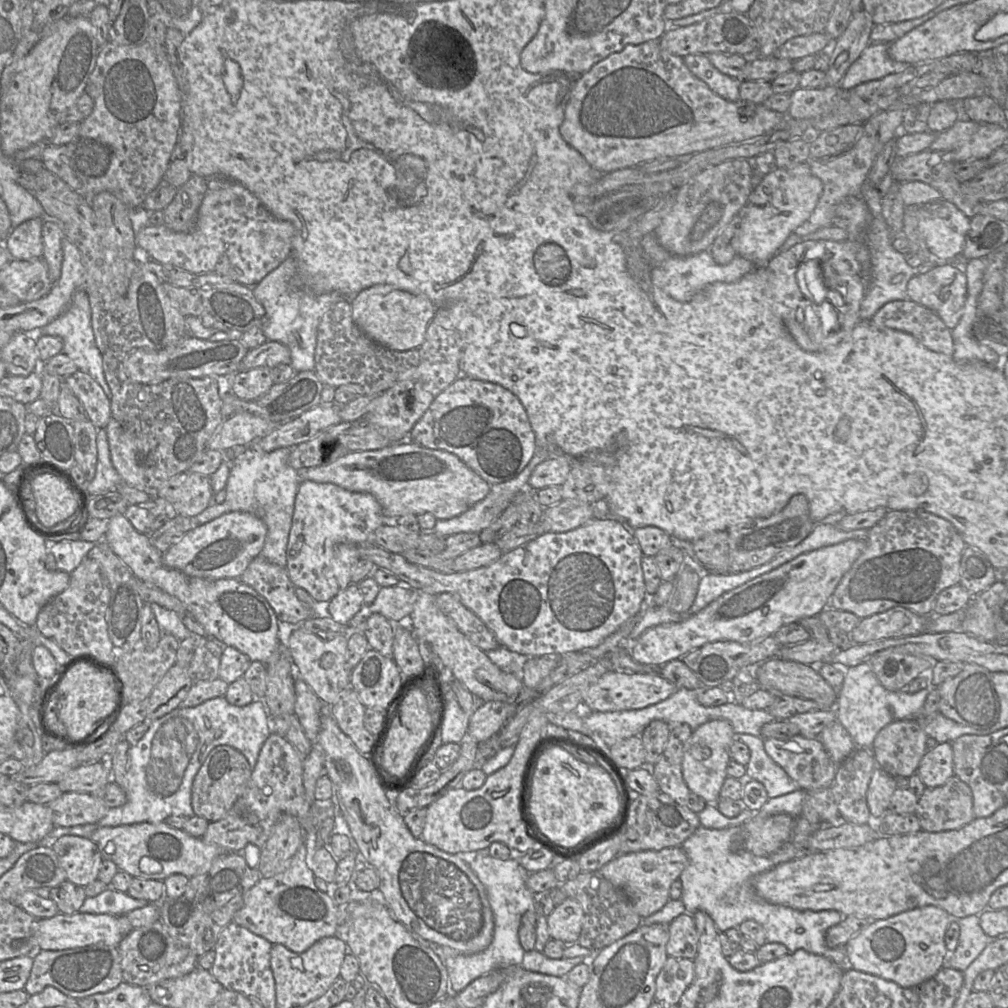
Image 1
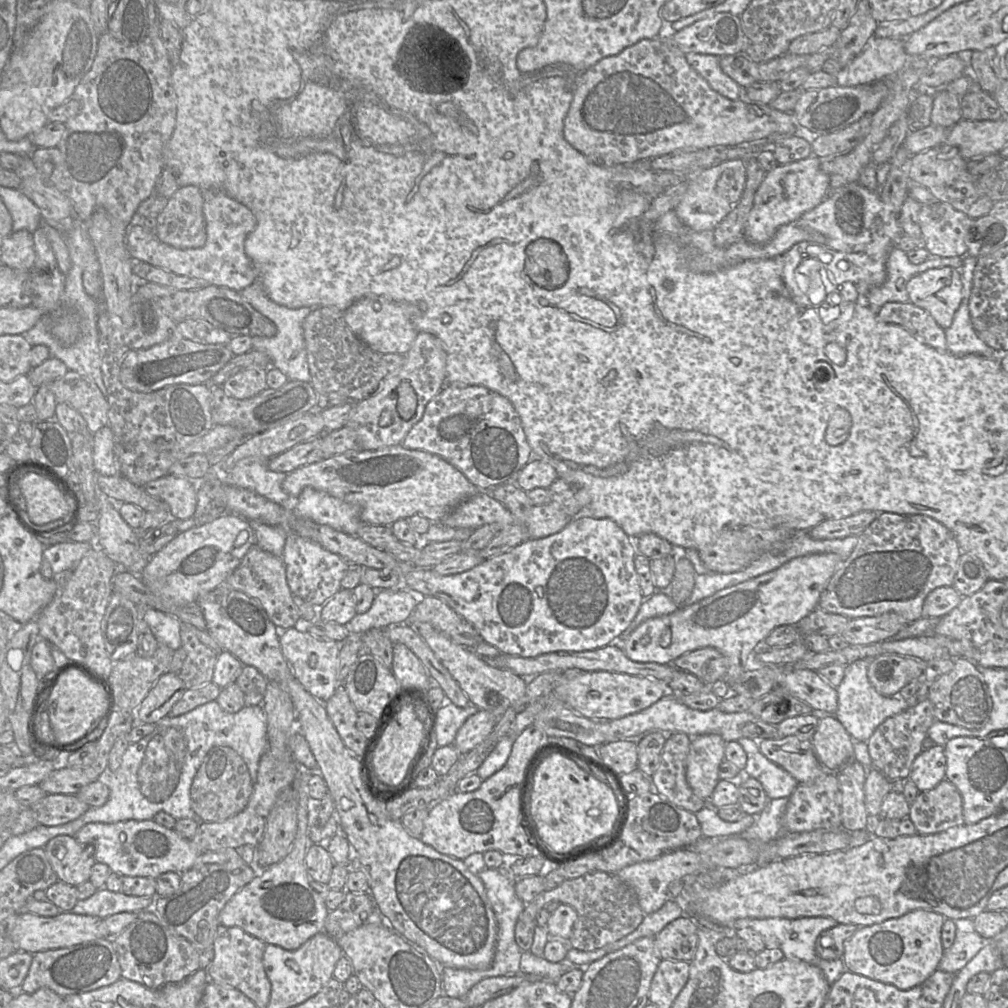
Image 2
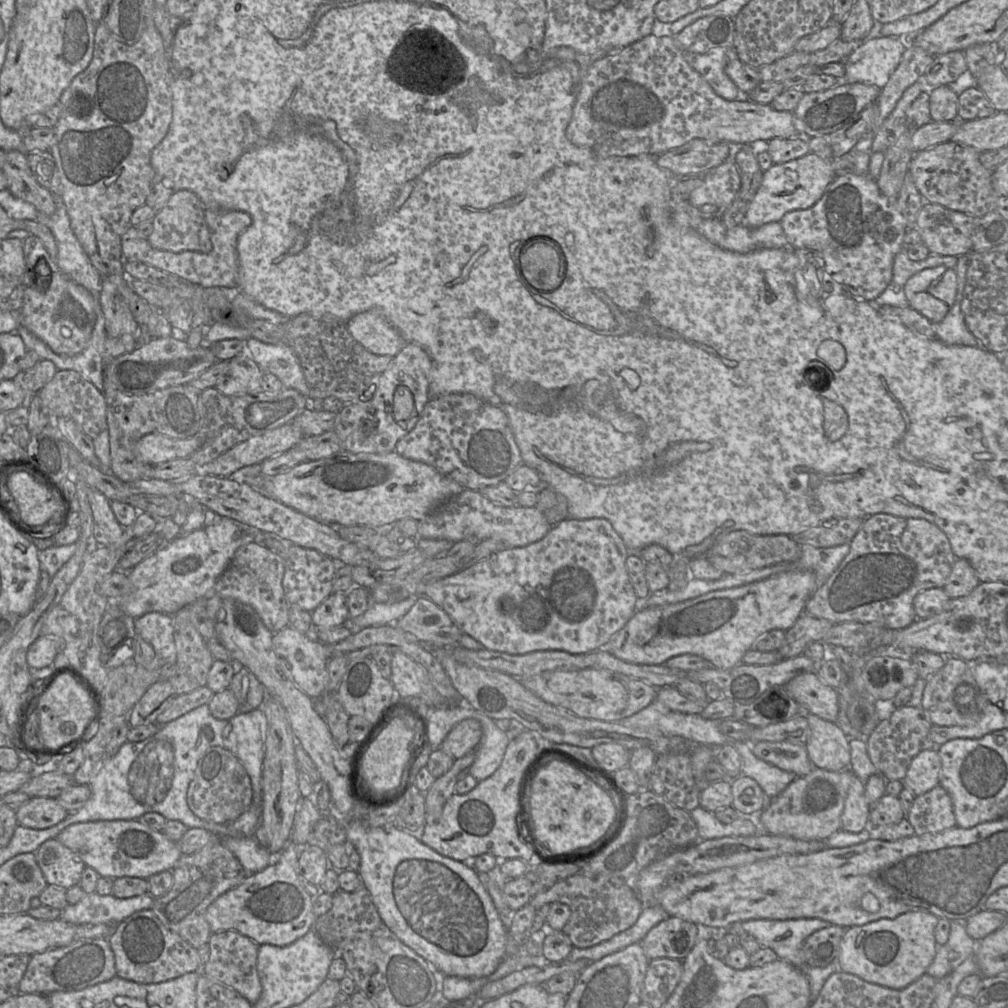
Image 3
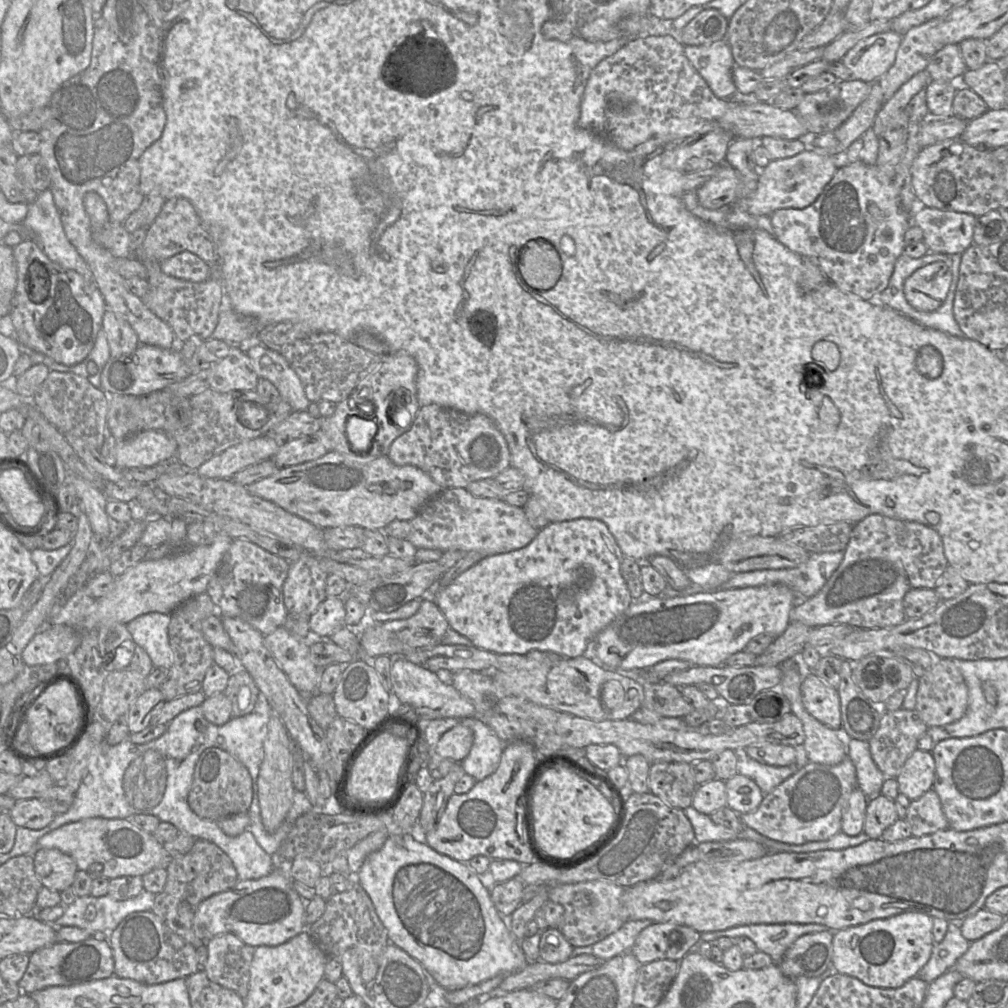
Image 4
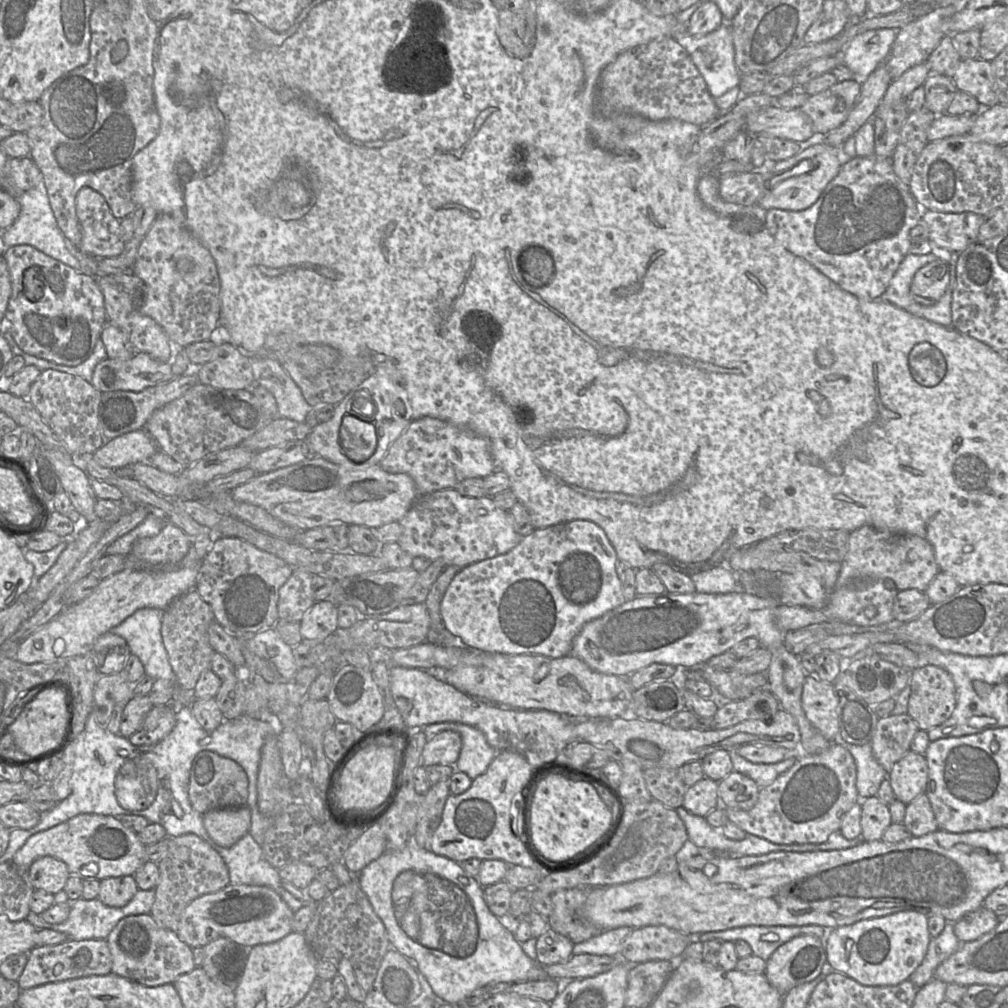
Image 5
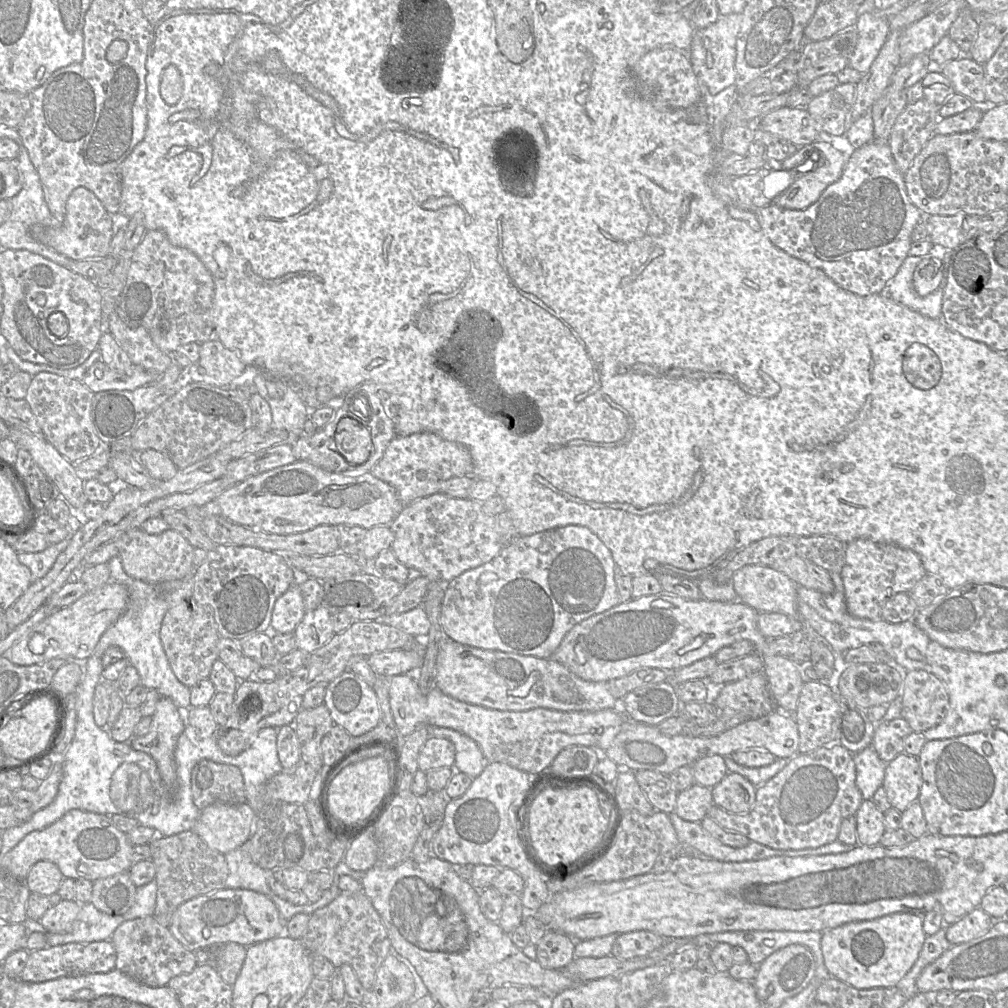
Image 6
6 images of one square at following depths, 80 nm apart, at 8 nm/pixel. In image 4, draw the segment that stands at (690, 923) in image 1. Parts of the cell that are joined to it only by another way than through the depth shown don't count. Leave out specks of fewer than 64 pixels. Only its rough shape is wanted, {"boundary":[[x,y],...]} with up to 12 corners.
{"boundary":[[652,923],[630,952],[641,964],[680,961],[699,940],[691,927]]}

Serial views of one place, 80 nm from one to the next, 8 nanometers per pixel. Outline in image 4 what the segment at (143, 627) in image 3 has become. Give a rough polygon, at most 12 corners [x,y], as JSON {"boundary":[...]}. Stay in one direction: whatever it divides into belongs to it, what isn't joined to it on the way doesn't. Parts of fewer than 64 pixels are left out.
{"boundary":[[170,614],[126,624],[156,668],[170,669]]}

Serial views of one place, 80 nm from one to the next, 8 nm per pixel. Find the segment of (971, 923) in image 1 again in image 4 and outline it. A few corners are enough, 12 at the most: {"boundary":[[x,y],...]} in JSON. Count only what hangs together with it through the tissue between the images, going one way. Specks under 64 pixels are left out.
{"boundary":[[950,920],[916,977],[931,983],[954,969],[971,942]]}

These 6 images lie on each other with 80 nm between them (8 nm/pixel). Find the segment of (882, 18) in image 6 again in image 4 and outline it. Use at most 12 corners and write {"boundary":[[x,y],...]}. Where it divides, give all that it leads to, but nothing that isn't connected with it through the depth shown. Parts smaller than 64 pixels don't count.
{"boundary":[[877,33],[842,58],[852,80],[872,84],[894,64],[902,34]]}

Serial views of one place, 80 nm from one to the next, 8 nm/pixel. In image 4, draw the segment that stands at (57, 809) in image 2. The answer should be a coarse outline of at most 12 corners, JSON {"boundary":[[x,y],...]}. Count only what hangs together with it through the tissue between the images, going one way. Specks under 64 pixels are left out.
{"boundary":[[40,799],[16,801],[17,827],[40,830],[56,814]]}

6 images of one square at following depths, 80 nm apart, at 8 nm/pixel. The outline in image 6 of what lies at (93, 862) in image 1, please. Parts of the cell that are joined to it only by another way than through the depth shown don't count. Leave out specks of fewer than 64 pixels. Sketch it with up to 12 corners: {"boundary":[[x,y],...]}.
{"boundary":[[41,860],[24,883],[31,893],[48,897],[64,876],[56,864]]}

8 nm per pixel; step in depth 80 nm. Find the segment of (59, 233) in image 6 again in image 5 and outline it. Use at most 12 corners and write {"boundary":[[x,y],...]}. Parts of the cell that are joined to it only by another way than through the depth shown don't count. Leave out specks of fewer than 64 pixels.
{"boundary":[[89,187],[76,195],[77,250],[98,259],[125,248],[120,222]]}

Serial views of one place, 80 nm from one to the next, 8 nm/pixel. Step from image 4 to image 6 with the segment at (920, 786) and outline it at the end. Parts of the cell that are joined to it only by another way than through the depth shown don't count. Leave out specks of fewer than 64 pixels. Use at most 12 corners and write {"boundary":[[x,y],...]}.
{"boundary":[[899,754],[886,764],[883,788],[903,812],[922,784],[918,757]]}

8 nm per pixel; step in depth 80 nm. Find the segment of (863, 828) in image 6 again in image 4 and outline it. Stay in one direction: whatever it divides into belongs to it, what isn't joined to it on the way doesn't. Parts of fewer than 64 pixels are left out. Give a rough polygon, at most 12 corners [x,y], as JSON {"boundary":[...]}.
{"boundary":[[870,797],[864,833],[881,839],[898,819],[894,800]]}

